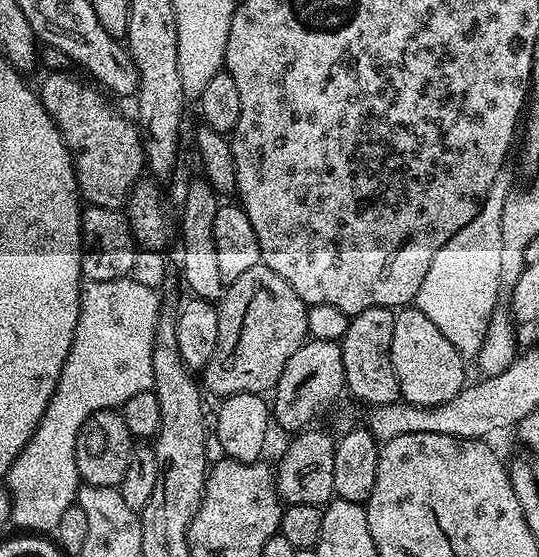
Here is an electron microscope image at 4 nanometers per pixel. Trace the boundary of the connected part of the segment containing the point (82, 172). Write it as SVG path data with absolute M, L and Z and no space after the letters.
M51 71L46 74L48 77L44 79L43 86L38 86L37 89L39 102L43 104L55 126L59 128L63 141L71 153L71 162L75 164L75 178L79 184L82 200L87 205L119 209L124 204L131 186L140 180L142 173L139 172L144 172L145 169L140 130L134 120L126 121L113 106L107 105L108 98L94 84L86 85L81 78L63 72Z

